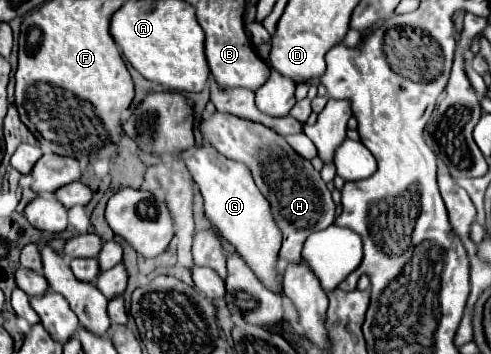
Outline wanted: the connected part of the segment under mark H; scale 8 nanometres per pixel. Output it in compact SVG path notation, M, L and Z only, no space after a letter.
M213 113L207 119L203 119L201 133L205 137L205 143L213 145L221 155L241 161L251 169L255 185L269 201L273 219L283 233L279 259L285 259L289 263L299 263L301 249L309 233L325 229L335 221L335 203L319 171L313 169L311 161L299 157L289 147L285 137L281 137L273 129L267 129L265 125L247 119L239 119L229 113Z

